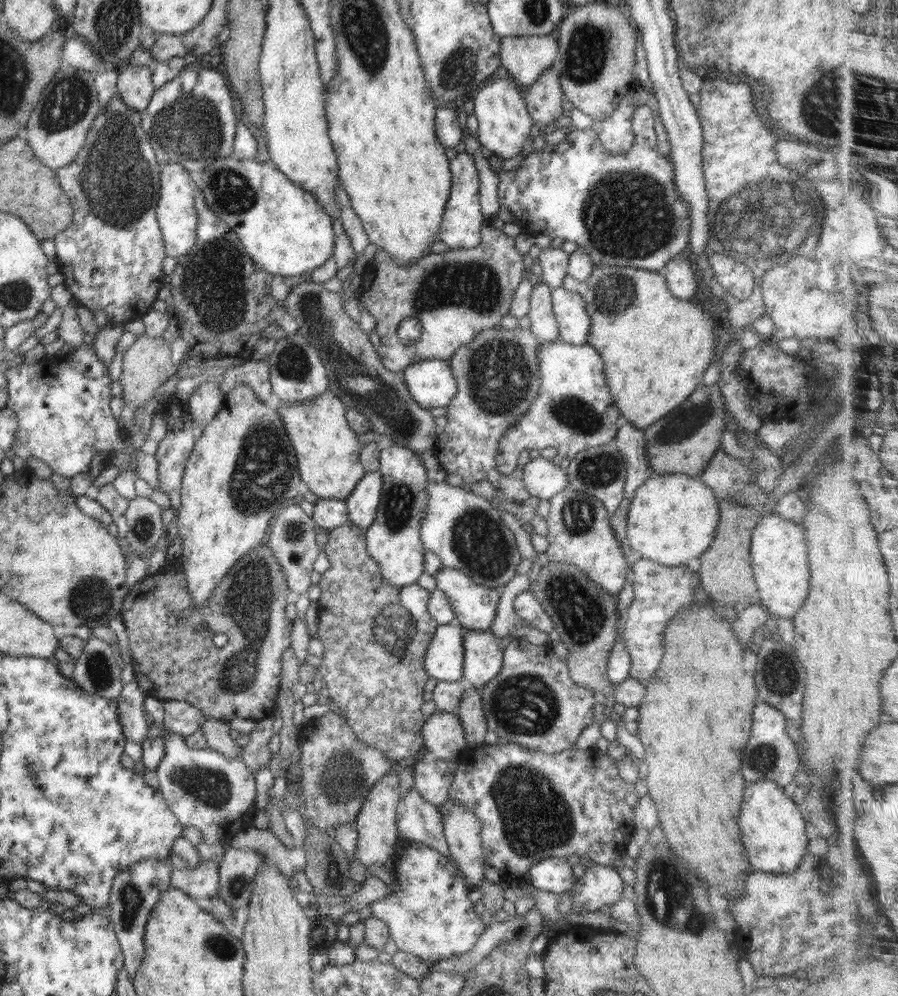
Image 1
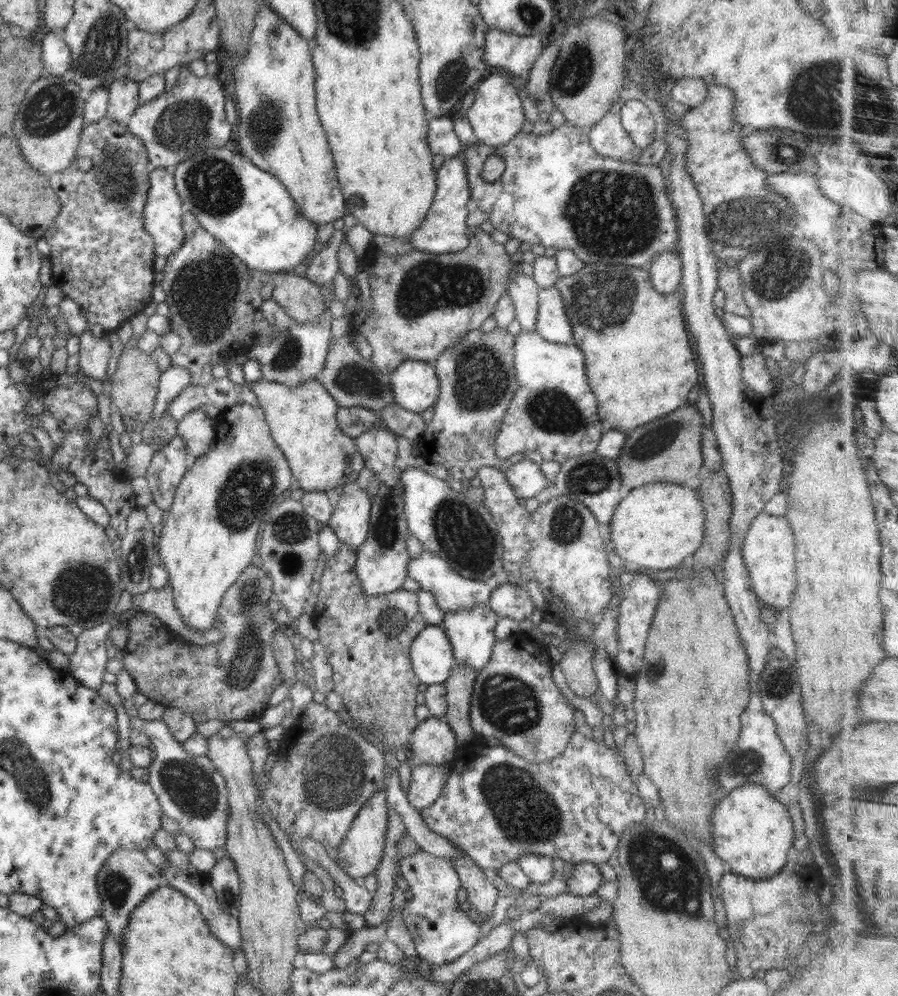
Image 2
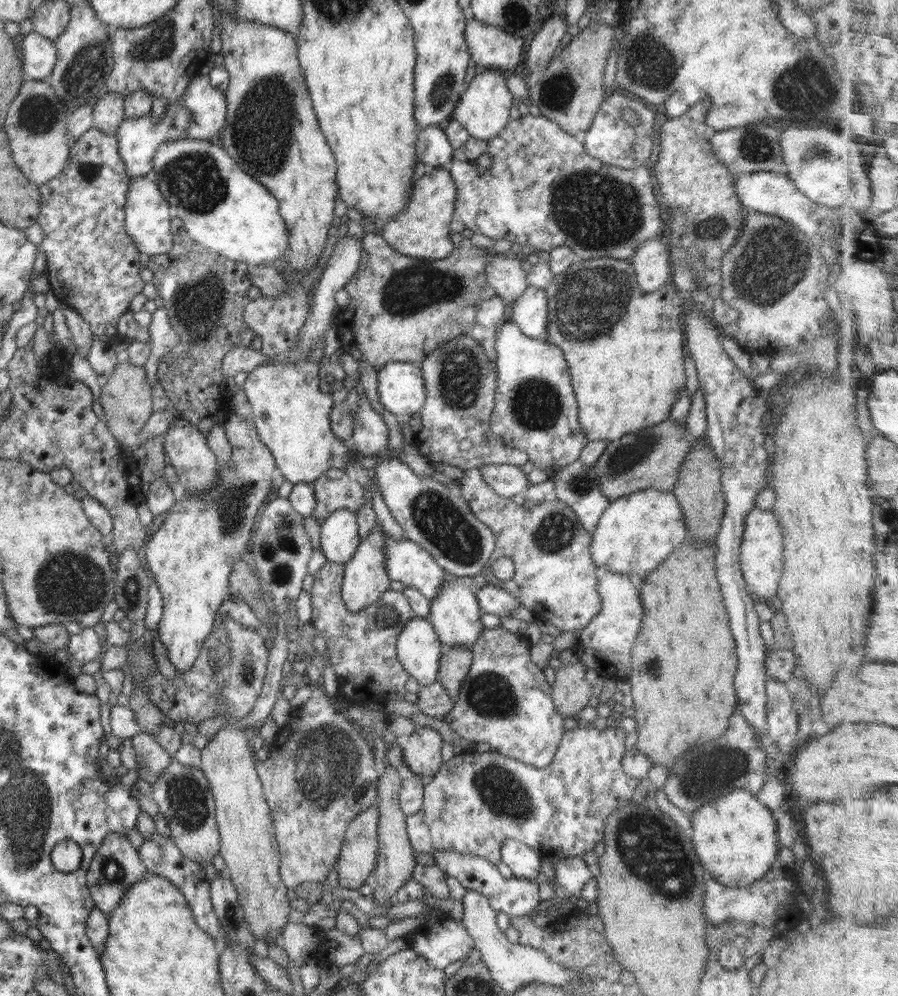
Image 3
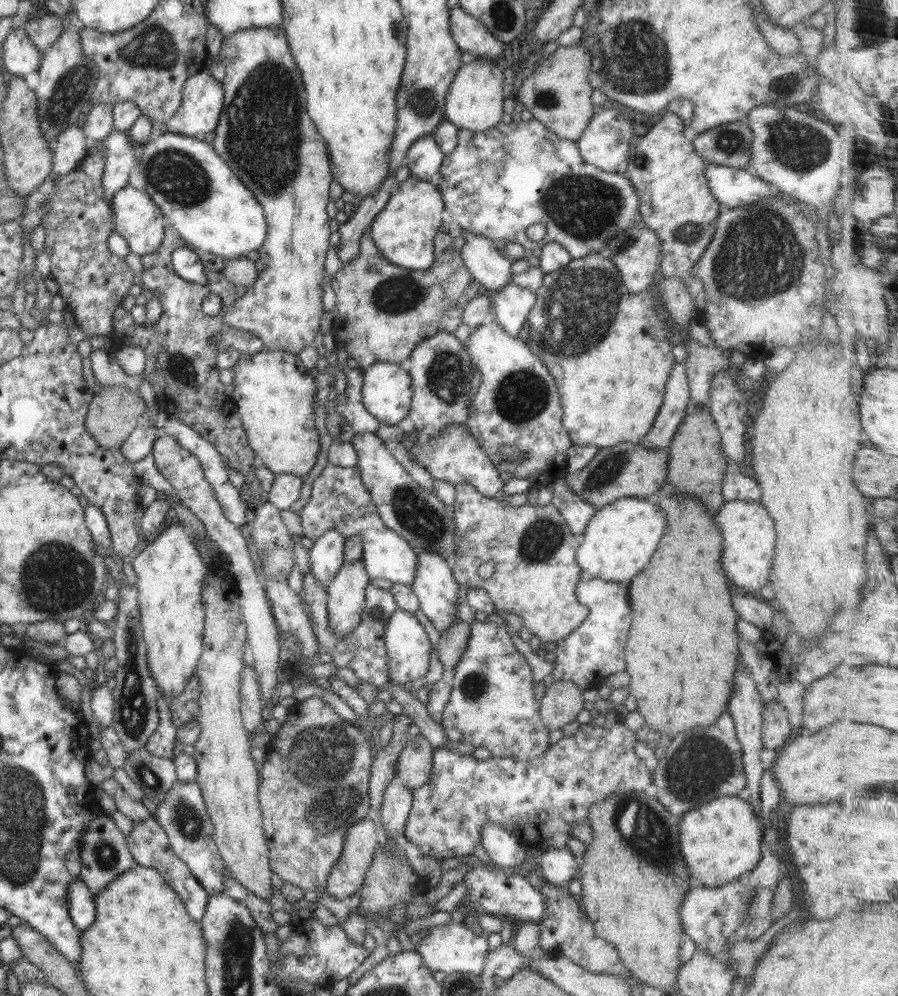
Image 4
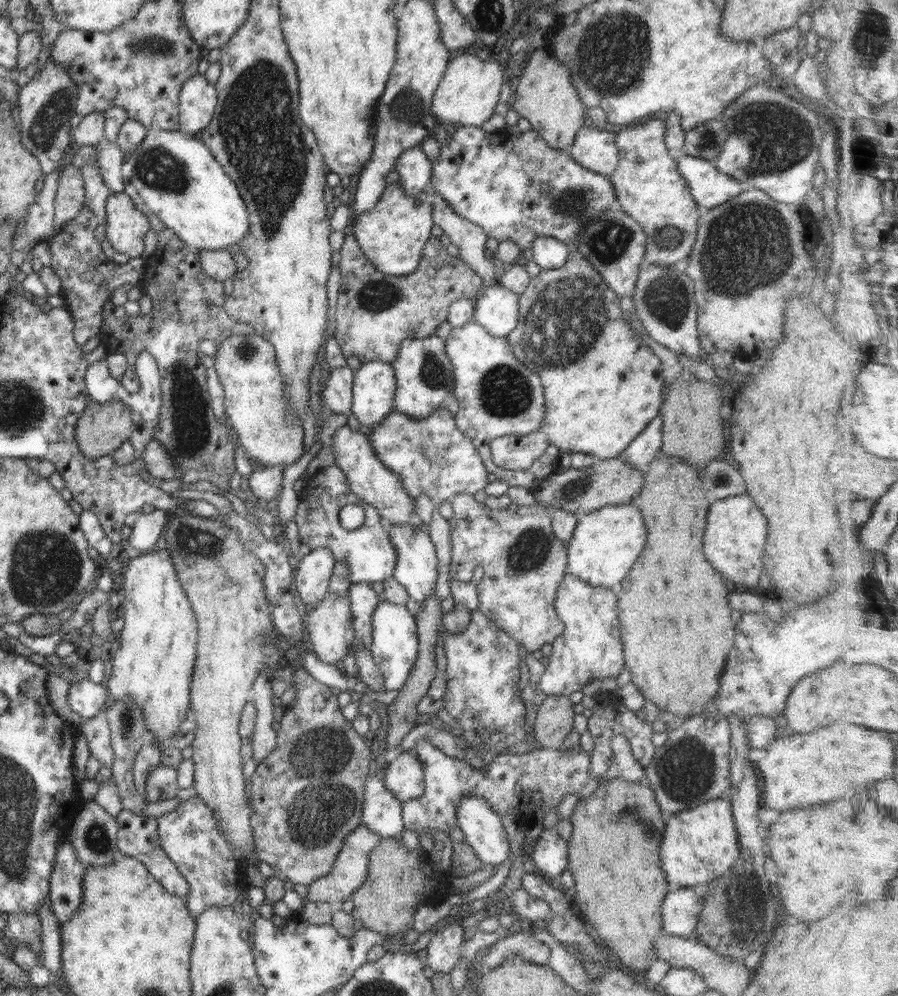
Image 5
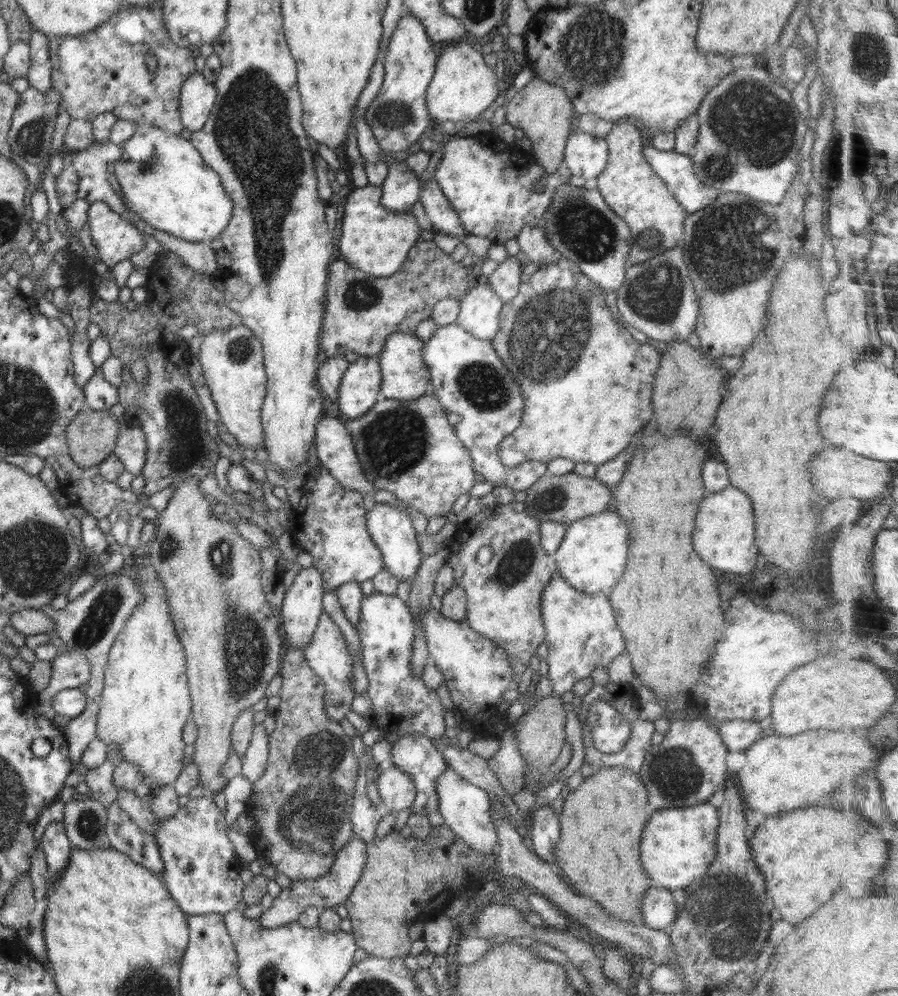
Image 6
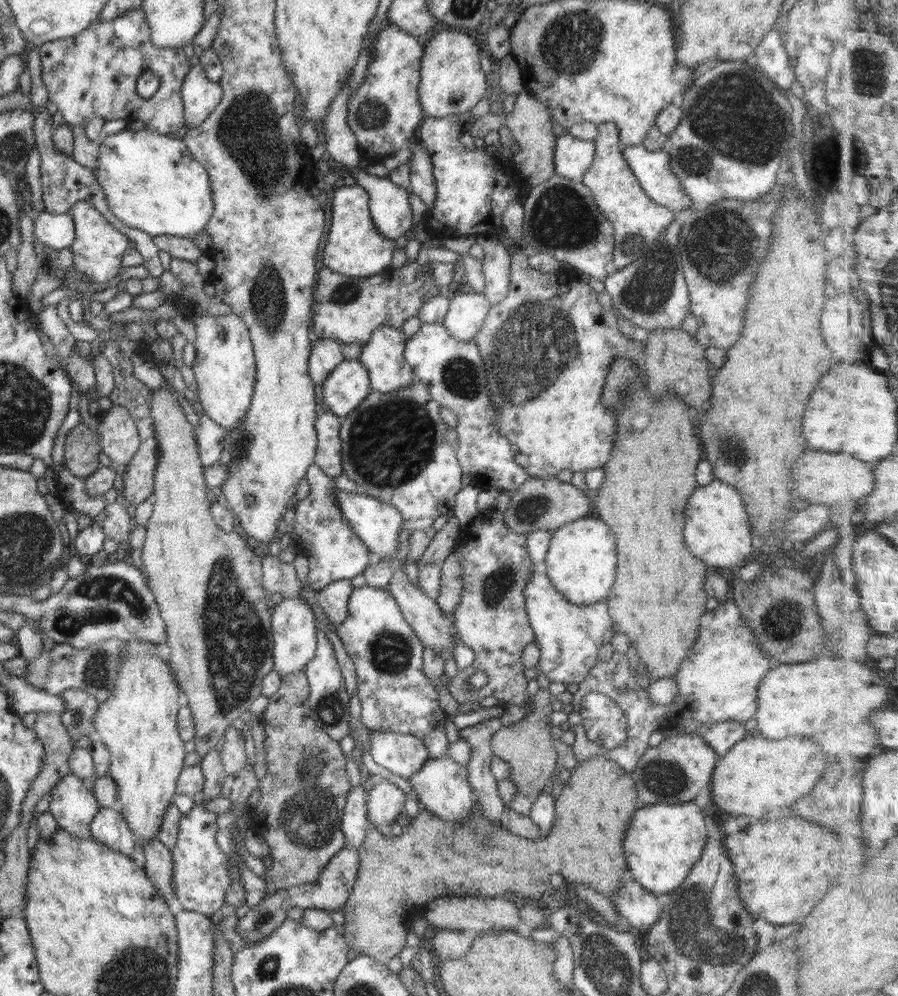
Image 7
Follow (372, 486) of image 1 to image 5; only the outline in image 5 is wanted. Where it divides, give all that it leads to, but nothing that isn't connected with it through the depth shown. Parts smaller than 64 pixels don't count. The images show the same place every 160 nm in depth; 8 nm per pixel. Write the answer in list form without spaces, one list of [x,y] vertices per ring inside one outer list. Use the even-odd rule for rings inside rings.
[[[315,548],[294,564],[295,588],[299,604],[307,613],[316,608],[329,592],[335,560],[327,548]]]

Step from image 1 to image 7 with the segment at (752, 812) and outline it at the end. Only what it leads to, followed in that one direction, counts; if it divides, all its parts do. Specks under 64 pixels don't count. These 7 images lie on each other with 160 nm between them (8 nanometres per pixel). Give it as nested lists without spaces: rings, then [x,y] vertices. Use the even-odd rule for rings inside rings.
[[[693,801],[640,805],[633,813],[623,840],[632,879],[658,896],[678,888],[704,852],[707,844],[706,815],[707,811],[700,810]]]

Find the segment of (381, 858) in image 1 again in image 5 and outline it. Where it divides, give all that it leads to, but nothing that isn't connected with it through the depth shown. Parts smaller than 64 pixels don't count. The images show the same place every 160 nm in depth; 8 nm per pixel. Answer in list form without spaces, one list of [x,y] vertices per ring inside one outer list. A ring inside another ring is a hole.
[[[360,825],[344,839],[342,849],[334,862],[332,870],[307,886],[307,902],[344,902],[353,897],[354,891],[364,882],[369,867],[369,857],[372,850],[383,839],[365,825]]]

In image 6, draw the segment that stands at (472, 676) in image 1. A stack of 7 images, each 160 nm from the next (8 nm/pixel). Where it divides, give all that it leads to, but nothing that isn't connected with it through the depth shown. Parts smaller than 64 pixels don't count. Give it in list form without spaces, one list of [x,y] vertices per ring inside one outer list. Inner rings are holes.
[[[384,502],[379,505],[369,503],[367,513],[365,514],[365,528],[367,528],[372,542],[381,550],[385,569],[390,574],[393,574],[399,582],[410,582],[410,580],[414,580],[413,576],[416,574],[424,556],[420,558],[420,546],[416,541],[418,532],[416,532],[416,529],[412,525],[410,514],[404,508],[399,508],[392,503]]]

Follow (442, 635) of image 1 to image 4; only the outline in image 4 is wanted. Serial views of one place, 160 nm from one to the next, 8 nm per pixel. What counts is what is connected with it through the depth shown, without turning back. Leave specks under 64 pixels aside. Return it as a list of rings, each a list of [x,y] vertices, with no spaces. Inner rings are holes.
[[[395,610],[385,622],[383,641],[388,655],[390,681],[394,680],[398,684],[410,683],[412,680],[422,678],[429,671],[432,645],[428,633],[424,631],[424,627],[414,614],[405,610]]]

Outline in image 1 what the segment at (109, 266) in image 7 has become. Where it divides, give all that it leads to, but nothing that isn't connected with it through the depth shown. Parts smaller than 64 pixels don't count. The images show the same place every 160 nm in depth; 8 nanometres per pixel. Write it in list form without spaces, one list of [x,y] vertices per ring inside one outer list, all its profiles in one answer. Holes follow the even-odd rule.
[[[181,164],[162,166],[160,177],[160,194],[156,209],[156,218],[161,228],[166,256],[180,258],[187,256],[196,244],[196,227],[198,222],[195,209],[195,190],[197,185]]]

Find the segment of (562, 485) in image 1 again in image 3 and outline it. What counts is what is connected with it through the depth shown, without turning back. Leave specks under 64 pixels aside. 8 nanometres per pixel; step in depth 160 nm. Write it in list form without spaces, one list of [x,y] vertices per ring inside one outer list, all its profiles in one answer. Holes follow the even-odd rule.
[[[485,464],[479,466],[478,469],[482,473],[484,482],[496,494],[506,498],[526,492],[527,488],[532,485],[521,466]]]

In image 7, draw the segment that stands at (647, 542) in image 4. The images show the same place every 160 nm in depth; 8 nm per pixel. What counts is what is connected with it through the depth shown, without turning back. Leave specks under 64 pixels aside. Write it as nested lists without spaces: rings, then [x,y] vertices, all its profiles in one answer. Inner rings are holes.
[[[589,515],[553,531],[542,569],[565,600],[582,606],[608,596],[614,584],[616,567],[615,534],[601,518]]]

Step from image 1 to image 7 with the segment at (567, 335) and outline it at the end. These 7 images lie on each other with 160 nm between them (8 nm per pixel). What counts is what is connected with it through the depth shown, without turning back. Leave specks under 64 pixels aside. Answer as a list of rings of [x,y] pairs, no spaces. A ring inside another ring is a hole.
[[[464,290],[454,293],[444,322],[448,335],[460,341],[473,341],[490,312],[492,304],[484,293]]]

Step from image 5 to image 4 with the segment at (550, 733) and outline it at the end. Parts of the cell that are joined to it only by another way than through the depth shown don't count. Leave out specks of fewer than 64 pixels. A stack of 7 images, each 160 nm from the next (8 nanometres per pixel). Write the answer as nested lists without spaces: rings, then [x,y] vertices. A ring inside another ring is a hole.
[[[555,680],[539,701],[539,715],[546,728],[558,730],[577,720],[587,693],[571,680]]]

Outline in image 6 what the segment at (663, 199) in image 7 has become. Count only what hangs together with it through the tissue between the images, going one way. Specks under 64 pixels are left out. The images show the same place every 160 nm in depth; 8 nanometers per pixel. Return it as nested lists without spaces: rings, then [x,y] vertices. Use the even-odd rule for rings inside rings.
[[[650,144],[643,148],[643,155],[689,215],[712,204],[719,196],[719,190],[700,182],[689,155],[658,150]]]

